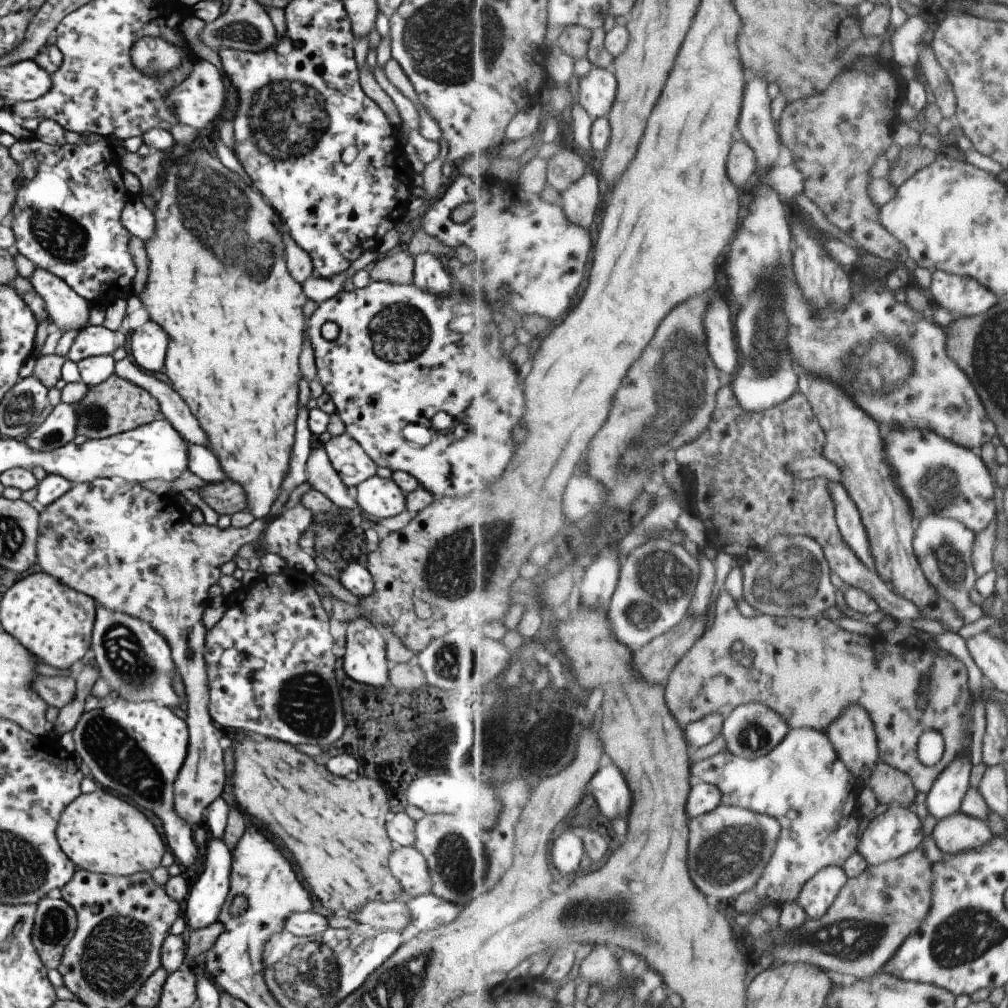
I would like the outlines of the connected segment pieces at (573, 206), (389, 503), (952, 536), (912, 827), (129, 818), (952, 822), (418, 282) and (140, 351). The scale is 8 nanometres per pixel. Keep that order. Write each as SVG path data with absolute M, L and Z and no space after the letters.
M593 172L585 173L577 182L561 193L567 218L576 225L589 228L601 204L599 178Z
M374 475L357 485L356 489L356 504L364 515L391 518L405 509L404 494L391 480Z
M931 511L925 518L917 522L916 537L914 538L914 551L920 565L924 568L924 574L929 582L937 588L937 592L949 600L955 610L965 618L965 623L977 622L985 616L985 608L977 606L971 600L973 590L977 591L978 568L971 562L971 552L975 542L976 532L970 530L963 522L953 518L944 518L940 513Z
M890 804L887 811L870 820L862 834L858 851L865 857L869 865L884 865L890 861L897 862L905 854L912 853L921 847L925 840L924 820L915 814L913 807Z
M102 788L90 794L80 794L63 811L55 826L55 840L65 858L75 869L95 874L125 877L136 873L151 873L159 864L165 851L163 842L153 824L131 804Z
M963 812L953 814L938 822L932 835L936 846L943 854L959 854L985 848L994 838L991 828L983 820L971 818Z
M429 252L418 254L414 260L412 270L412 282L421 290L430 292L431 294L446 297L451 292L449 277L455 273L448 264L437 256Z
M151 320L135 328L129 336L132 360L145 372L158 372L163 368L167 344L167 334L159 324Z

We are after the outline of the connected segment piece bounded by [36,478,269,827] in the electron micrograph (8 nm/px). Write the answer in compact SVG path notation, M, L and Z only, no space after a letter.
M95 478L91 482L75 484L55 502L38 510L36 537L36 564L41 571L56 579L61 585L89 596L105 610L121 612L145 622L165 640L176 672L181 677L187 698L182 705L187 713L184 722L188 729L188 746L185 761L173 784L174 813L190 827L198 825L205 816L207 806L223 791L229 773L223 764L223 731L215 728L208 714L208 689L206 682L205 628L201 616L207 608L209 586L216 584L219 567L229 562L237 550L251 544L263 533L267 518L254 519L246 528L221 530L207 524L191 524L189 514L181 510L171 499L162 499L144 490L135 482L121 481L115 484L110 478Z

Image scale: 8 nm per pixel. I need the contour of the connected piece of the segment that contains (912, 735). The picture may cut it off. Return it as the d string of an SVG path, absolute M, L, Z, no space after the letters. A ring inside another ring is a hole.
M726 591L719 594L719 597L716 600L714 614L714 623L705 631L704 636L692 646L692 649L685 654L680 662L676 664L676 668L673 669L673 672L665 683L668 707L672 710L672 713L676 716L676 719L680 722L683 728L686 728L692 722L701 720L701 717L705 717L708 714L719 713L727 717L738 706L752 702L760 702L766 704L773 710L778 710L786 718L786 721L793 729L812 728L827 733L829 725L832 725L832 722L836 721L837 717L840 717L845 713L845 710L848 709L849 705L861 705L869 711L869 714L872 715L874 720L874 726L876 727L876 733L879 740L880 758L883 759L886 764L889 764L889 766L893 766L895 769L900 769L906 774L909 774L914 781L916 791L925 793L925 795L928 795L931 792L933 786L936 785L937 778L940 778L941 772L951 766L952 762L955 762L957 758L961 758L961 756L970 756L971 738L973 734L973 700L971 692L969 691L967 668L965 668L965 664L963 664L959 658L955 658L955 656L952 656L949 653L946 656L935 656L928 650L915 649L911 650L911 652L873 652L873 650L869 650L869 636L848 632L837 626L834 621L823 618L822 615L798 618L792 616L759 614L757 617L749 617L740 611L738 602L734 601L732 595L727 594ZM925 678L929 678L929 699L927 700L927 707L921 708L921 706L919 706L919 697L921 690L923 690L922 684ZM931 728L933 728L933 730L939 730L946 742L944 758L941 760L941 763L936 766L927 766L927 764L923 764L921 758L919 758L919 742L921 736L925 734L926 730L931 730Z

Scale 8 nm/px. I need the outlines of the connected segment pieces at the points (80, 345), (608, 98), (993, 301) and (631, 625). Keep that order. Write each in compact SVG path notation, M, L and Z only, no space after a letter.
M101 325L86 326L77 332L65 358L76 364L87 356L109 356L124 343L123 330L111 332Z
M592 65L591 70L579 78L578 102L592 120L607 117L618 97L619 82L614 71Z
M945 270L932 274L931 293L937 306L960 317L988 313L1000 303L1000 299L975 278Z
M651 539L622 562L620 579L608 615L617 638L635 654L654 638L668 633L690 615L700 575L700 562L681 543Z

